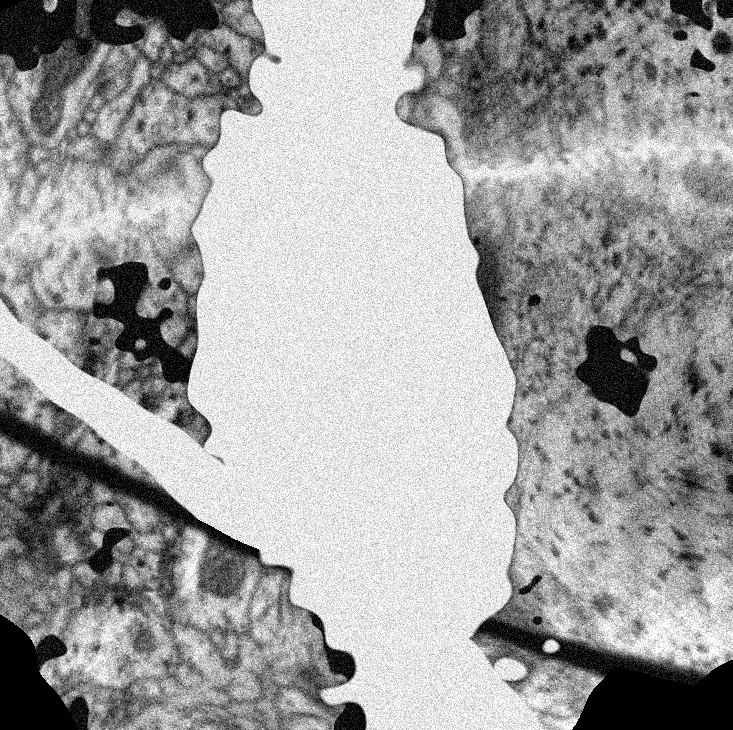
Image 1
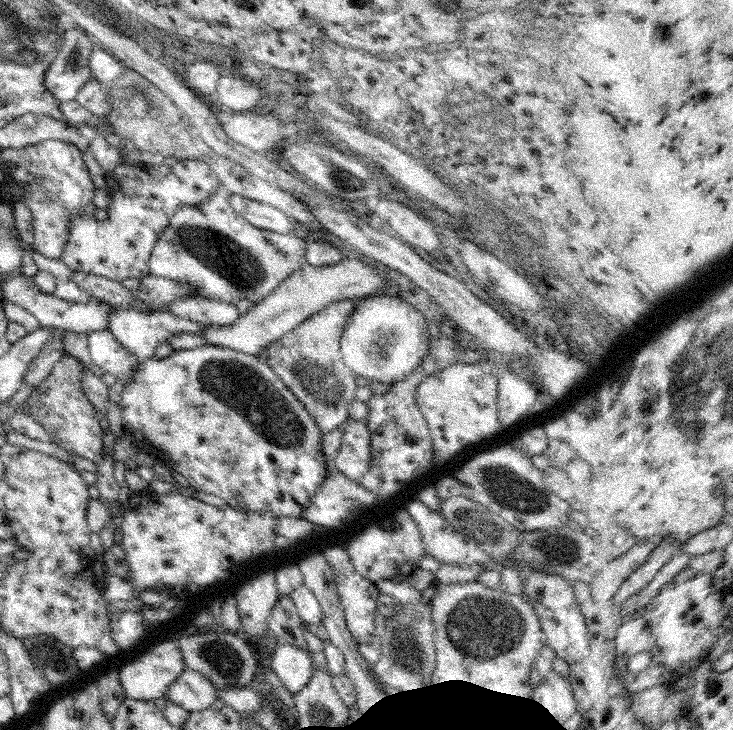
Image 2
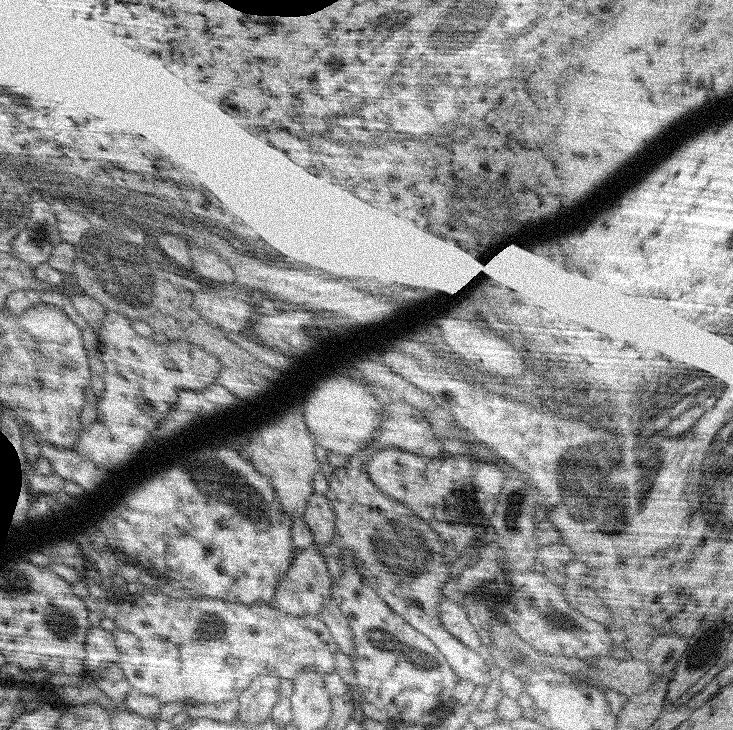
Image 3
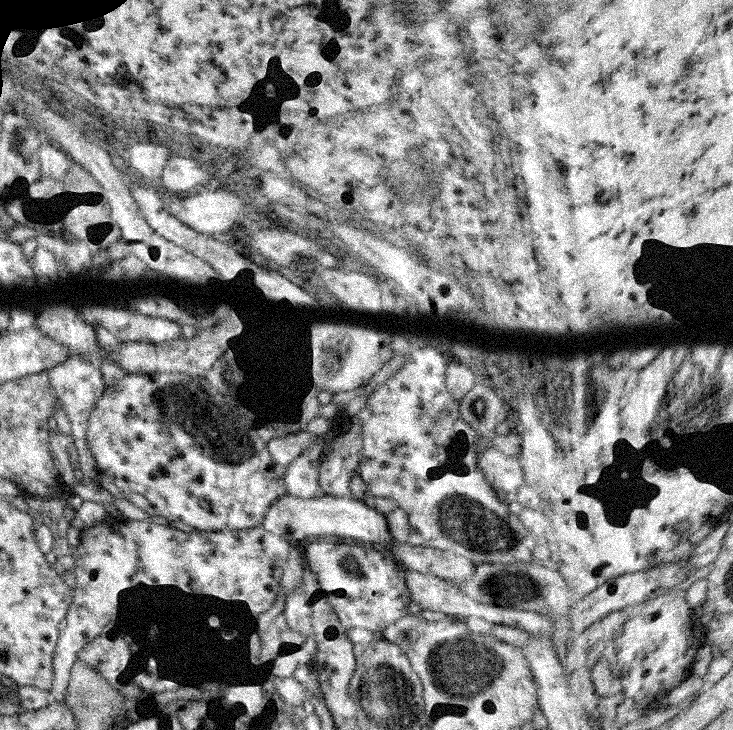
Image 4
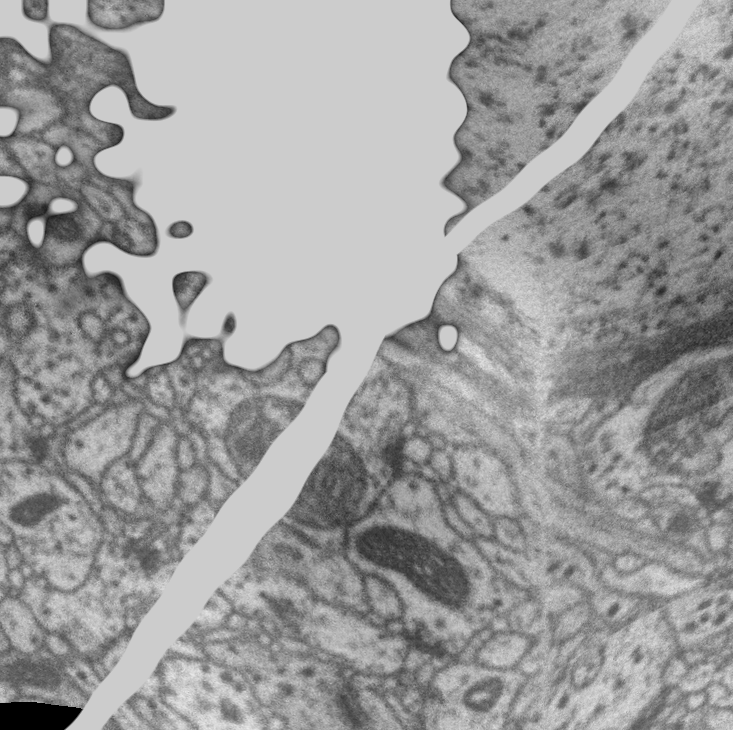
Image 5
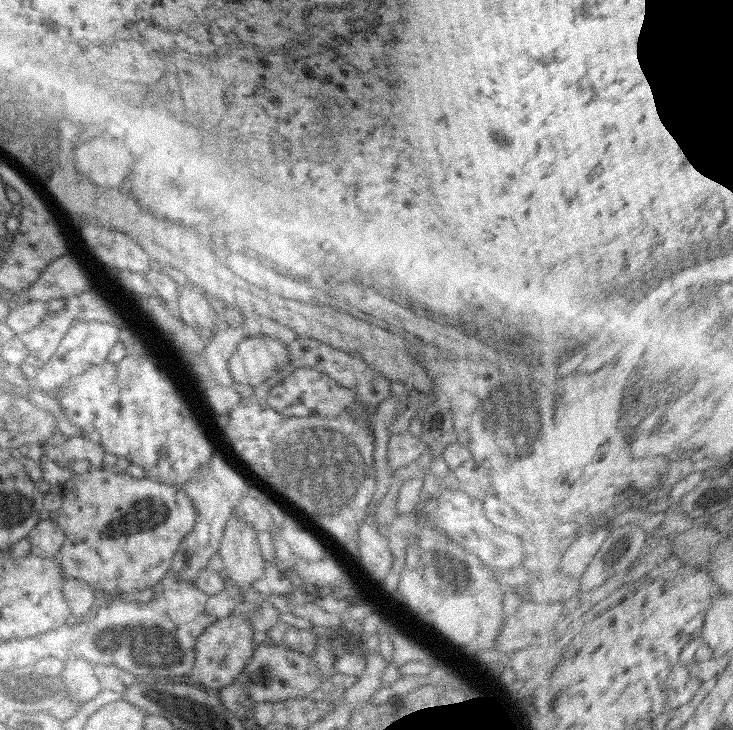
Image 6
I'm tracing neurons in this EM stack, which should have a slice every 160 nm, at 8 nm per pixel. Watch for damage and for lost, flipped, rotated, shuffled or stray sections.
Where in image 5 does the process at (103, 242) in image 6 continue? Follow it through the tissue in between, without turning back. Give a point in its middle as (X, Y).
(41, 162)

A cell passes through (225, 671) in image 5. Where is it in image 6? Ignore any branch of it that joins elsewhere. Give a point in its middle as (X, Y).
(275, 673)

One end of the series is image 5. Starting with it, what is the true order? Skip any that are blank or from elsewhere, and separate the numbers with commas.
5, 1, 6, 3, 2, 4

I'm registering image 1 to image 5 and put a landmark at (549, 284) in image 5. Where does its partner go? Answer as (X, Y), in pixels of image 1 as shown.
(548, 523)

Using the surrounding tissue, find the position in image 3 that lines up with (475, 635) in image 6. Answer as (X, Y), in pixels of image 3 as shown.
(580, 722)

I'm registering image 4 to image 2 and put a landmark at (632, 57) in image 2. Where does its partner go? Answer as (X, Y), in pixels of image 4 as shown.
(560, 108)

